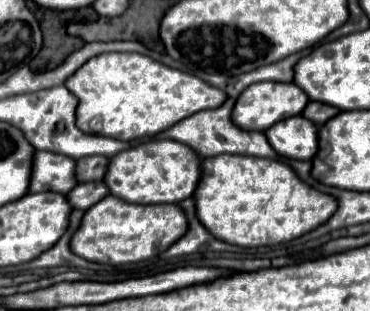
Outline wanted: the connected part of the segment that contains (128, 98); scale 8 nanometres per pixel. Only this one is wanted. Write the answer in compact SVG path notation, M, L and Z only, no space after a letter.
M103 53L103 55L97 55L97 57L89 59L85 65L81 65L81 69L77 69L77 73L73 73L69 77L69 81L65 81L63 85L79 99L77 127L83 133L113 137L119 141L153 137L153 135L169 129L177 121L197 113L197 111L219 107L227 99L227 95L221 89L201 81L199 77L171 69L171 67L157 63L151 57L139 55L139 53Z

